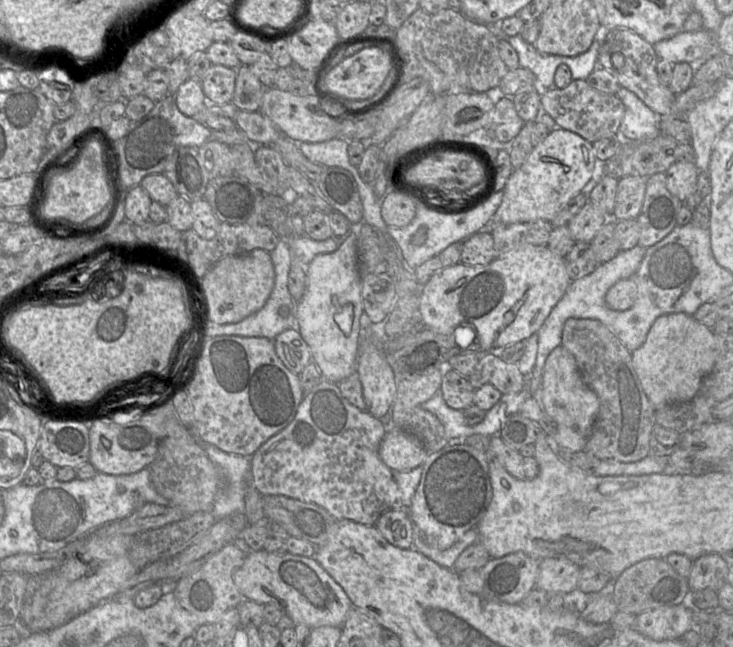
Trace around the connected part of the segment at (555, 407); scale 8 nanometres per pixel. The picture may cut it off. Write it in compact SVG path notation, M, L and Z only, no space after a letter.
M562 345L556 347L545 362L541 406L557 424L557 431L553 435L557 447L574 452L584 450L600 409L600 400L581 377L574 356Z

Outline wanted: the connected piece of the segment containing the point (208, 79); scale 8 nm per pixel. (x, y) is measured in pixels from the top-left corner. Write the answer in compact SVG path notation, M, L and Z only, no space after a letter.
M212 65L201 77L200 84L210 104L224 105L232 101L237 70L222 65Z

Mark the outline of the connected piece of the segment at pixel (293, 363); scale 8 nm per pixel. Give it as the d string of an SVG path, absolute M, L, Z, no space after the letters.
M287 329L273 341L276 354L293 374L299 375L305 366L312 362L311 351L297 329Z

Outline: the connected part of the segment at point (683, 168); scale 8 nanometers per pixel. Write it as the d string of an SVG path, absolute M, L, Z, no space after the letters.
M673 163L666 171L669 192L684 204L689 196L697 192L699 174L699 169L693 163Z

